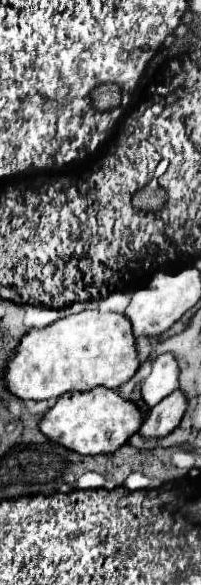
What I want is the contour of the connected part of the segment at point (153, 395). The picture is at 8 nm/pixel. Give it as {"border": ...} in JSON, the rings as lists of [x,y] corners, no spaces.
{"border":[[[172,352],[160,354],[154,364],[150,376],[142,384],[142,398],[148,406],[158,404],[162,398],[172,394],[180,386],[180,366]]]}

